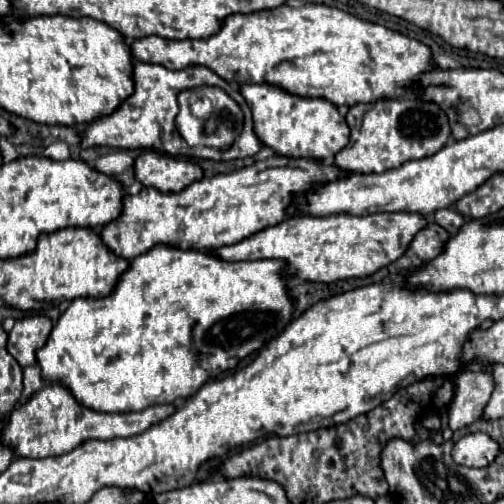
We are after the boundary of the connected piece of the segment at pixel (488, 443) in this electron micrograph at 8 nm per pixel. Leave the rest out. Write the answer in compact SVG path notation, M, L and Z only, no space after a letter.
M486 432L466 434L452 448L452 458L464 466L488 466L498 456L500 456L500 444Z

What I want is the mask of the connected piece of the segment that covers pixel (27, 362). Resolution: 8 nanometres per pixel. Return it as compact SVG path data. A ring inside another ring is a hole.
M42 314L16 320L8 338L8 352L20 362L20 366L36 366L36 352L48 342L52 332L52 320Z

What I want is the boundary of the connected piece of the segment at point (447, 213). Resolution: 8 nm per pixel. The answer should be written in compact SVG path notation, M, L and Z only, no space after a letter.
M450 206L450 208L444 208L444 210L438 210L434 214L434 220L444 226L444 230L448 230L450 234L458 234L458 230L464 226L464 216L458 212L458 208Z

